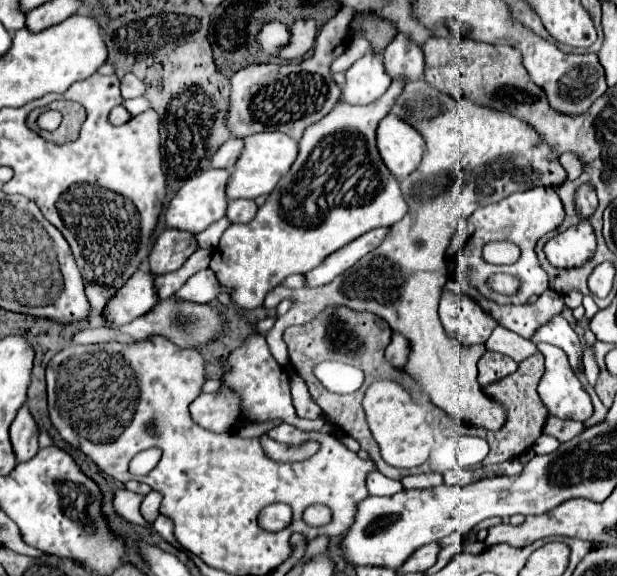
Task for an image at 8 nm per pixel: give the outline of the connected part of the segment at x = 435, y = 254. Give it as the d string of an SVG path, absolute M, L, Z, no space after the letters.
M423 80L409 82L403 88L403 94L399 94L399 102L391 106L389 114L395 114L403 122L409 122L423 136L425 154L417 172L411 172L407 178L399 182L409 210L405 218L393 224L389 230L389 256L385 256L385 264L375 264L375 274L357 274L357 284L339 282L339 284L325 284L321 288L297 288L297 290L275 286L265 298L265 308L277 308L277 304L283 298L291 298L293 306L285 316L277 318L275 326L265 336L269 350L281 366L289 366L287 345L282 339L283 330L287 326L309 322L311 318L315 318L315 314L323 312L327 306L347 306L359 312L373 312L375 316L385 318L393 330L401 332L411 342L411 356L405 364L405 370L425 388L425 392L429 394L435 406L451 414L457 422L467 422L469 426L487 428L487 430L499 430L506 420L505 408L500 403L487 398L481 392L477 381L477 362L486 351L485 345L459 344L455 338L447 336L437 316L441 288L445 286L449 277L443 256L453 234L459 230L463 222L467 222L469 214L475 212L475 206L493 204L507 198L513 192L531 190L535 186L559 186L567 180L567 172L561 168L557 154L539 140L535 130L531 130L531 126L527 126L525 122L517 120L513 114L479 106L467 100L455 100L449 94L443 94L427 86Z

